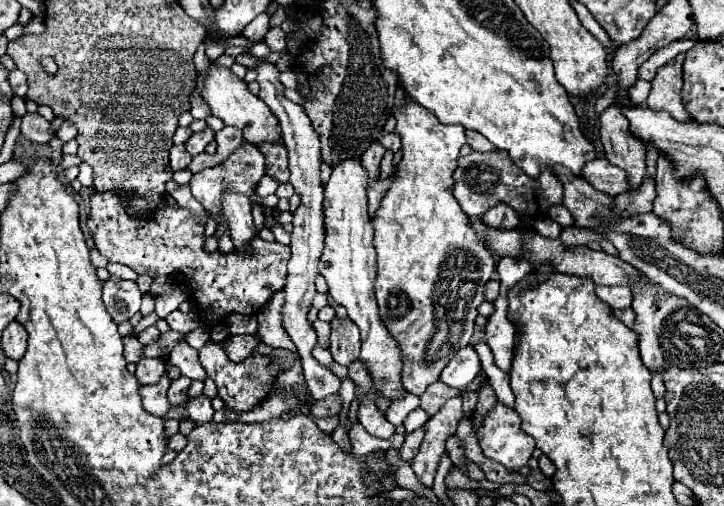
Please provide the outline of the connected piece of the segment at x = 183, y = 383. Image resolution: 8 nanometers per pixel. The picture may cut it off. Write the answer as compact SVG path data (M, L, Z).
M181 376L177 380L171 380L171 386L169 386L169 404L171 406L179 406L179 404L185 404L189 398L187 398L187 390L189 390L189 384L191 380Z

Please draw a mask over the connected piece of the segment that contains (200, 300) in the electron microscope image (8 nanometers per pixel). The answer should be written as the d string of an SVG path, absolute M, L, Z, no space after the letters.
M93 192L87 228L93 234L97 250L109 260L133 268L137 274L151 278L177 278L187 286L189 296L197 302L199 318L205 324L215 320L225 322L233 314L257 314L271 300L273 292L281 290L287 276L289 246L279 242L265 242L259 236L251 240L247 252L233 250L223 254L219 250L205 250L205 220L195 218L187 208L159 204L151 214L129 214L129 204L117 192Z

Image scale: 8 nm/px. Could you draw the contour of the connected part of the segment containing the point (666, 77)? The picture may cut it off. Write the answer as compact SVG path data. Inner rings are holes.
M679 54L679 56L675 56L675 60L667 62L663 68L659 68L655 80L651 82L653 88L647 96L647 106L651 110L665 110L679 122L691 120L689 112L681 104L683 60L685 60L685 54Z

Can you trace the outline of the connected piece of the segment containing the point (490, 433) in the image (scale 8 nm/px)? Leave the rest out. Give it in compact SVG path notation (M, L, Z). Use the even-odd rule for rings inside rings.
M495 404L477 430L479 446L491 460L501 462L507 470L519 470L527 464L535 450L535 440L521 430L521 420L515 410Z

